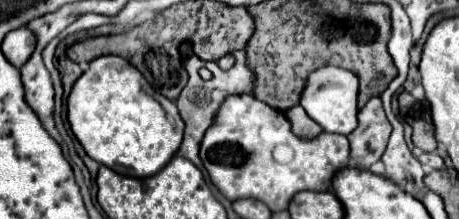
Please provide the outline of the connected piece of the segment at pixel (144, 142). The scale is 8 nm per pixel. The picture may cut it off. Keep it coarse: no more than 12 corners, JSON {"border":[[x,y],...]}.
{"border":[[121,56],[73,84],[89,158],[133,178],[177,154],[183,120]]}

